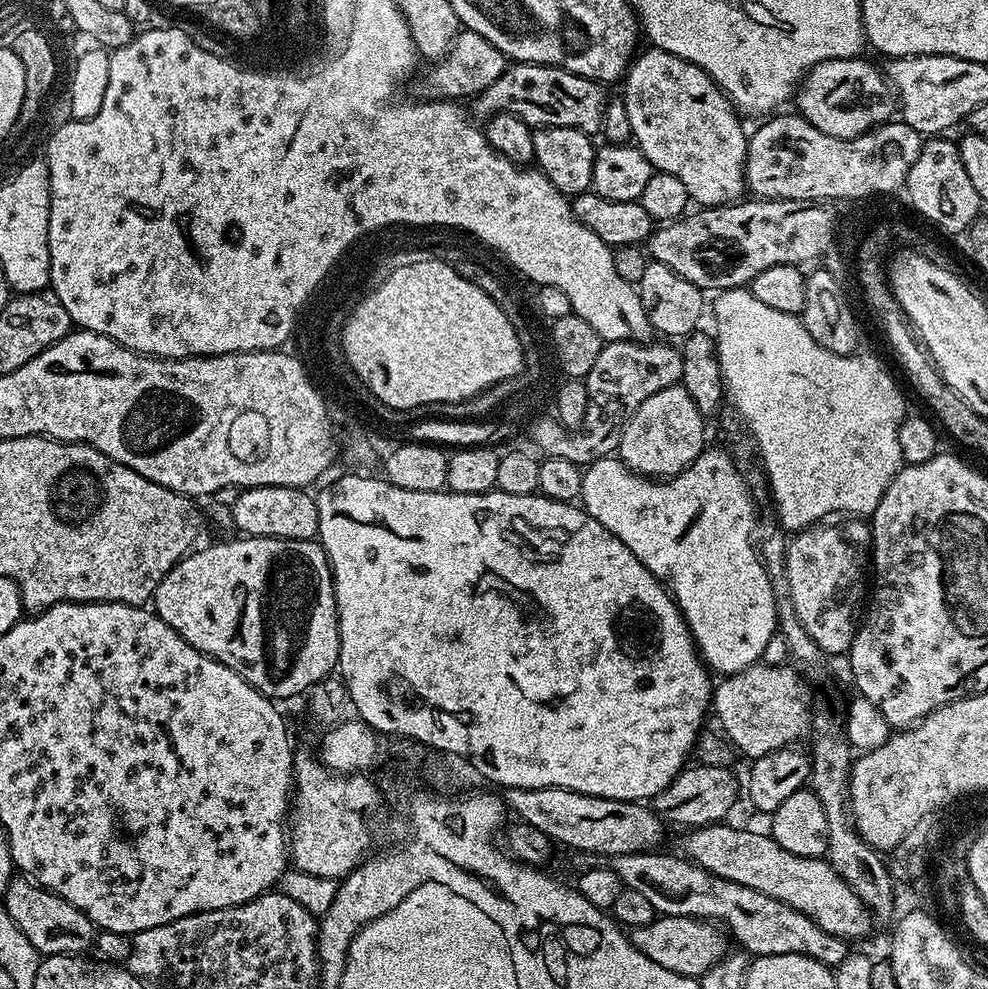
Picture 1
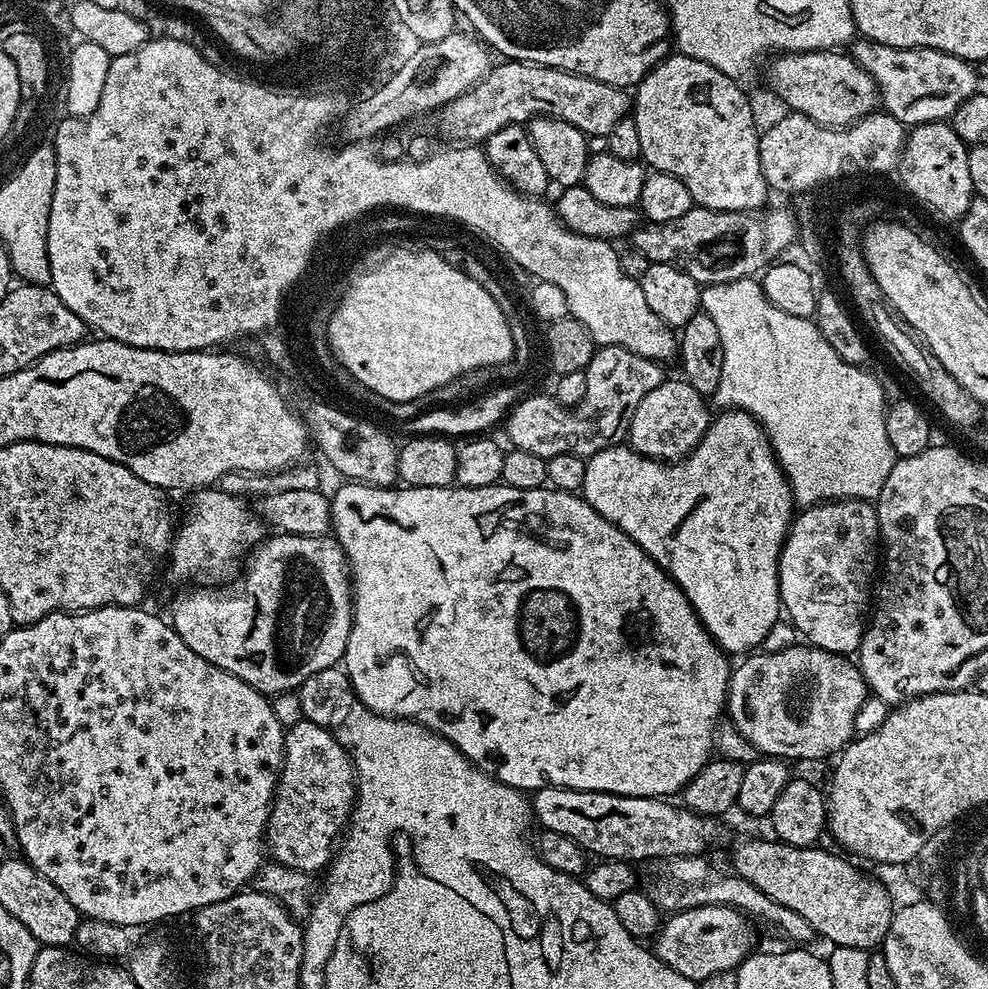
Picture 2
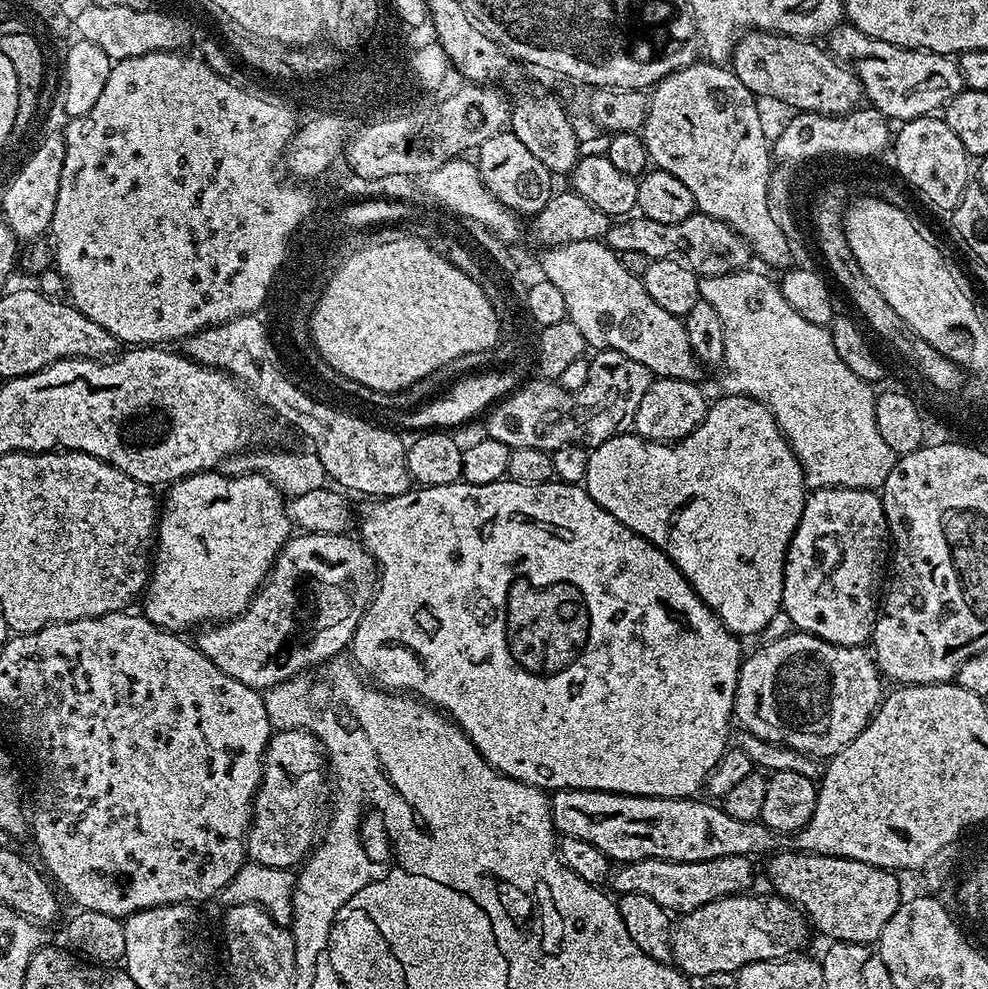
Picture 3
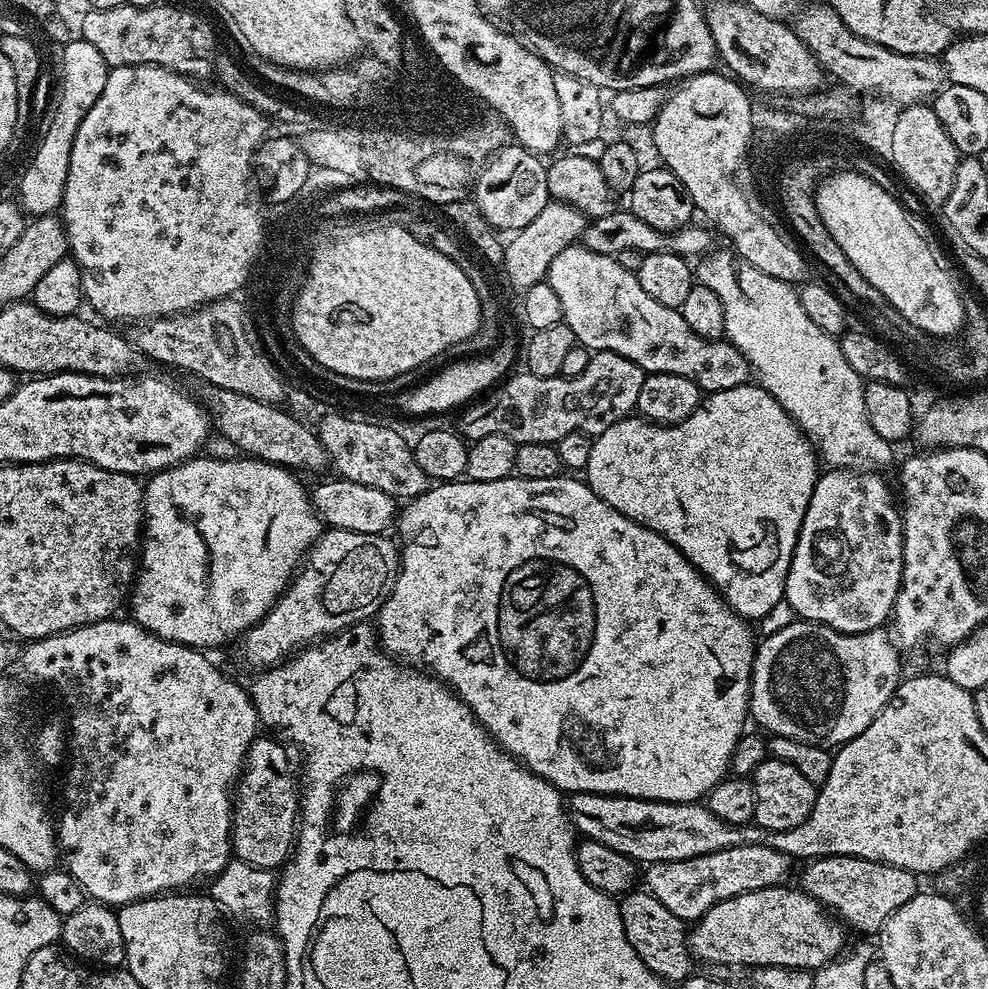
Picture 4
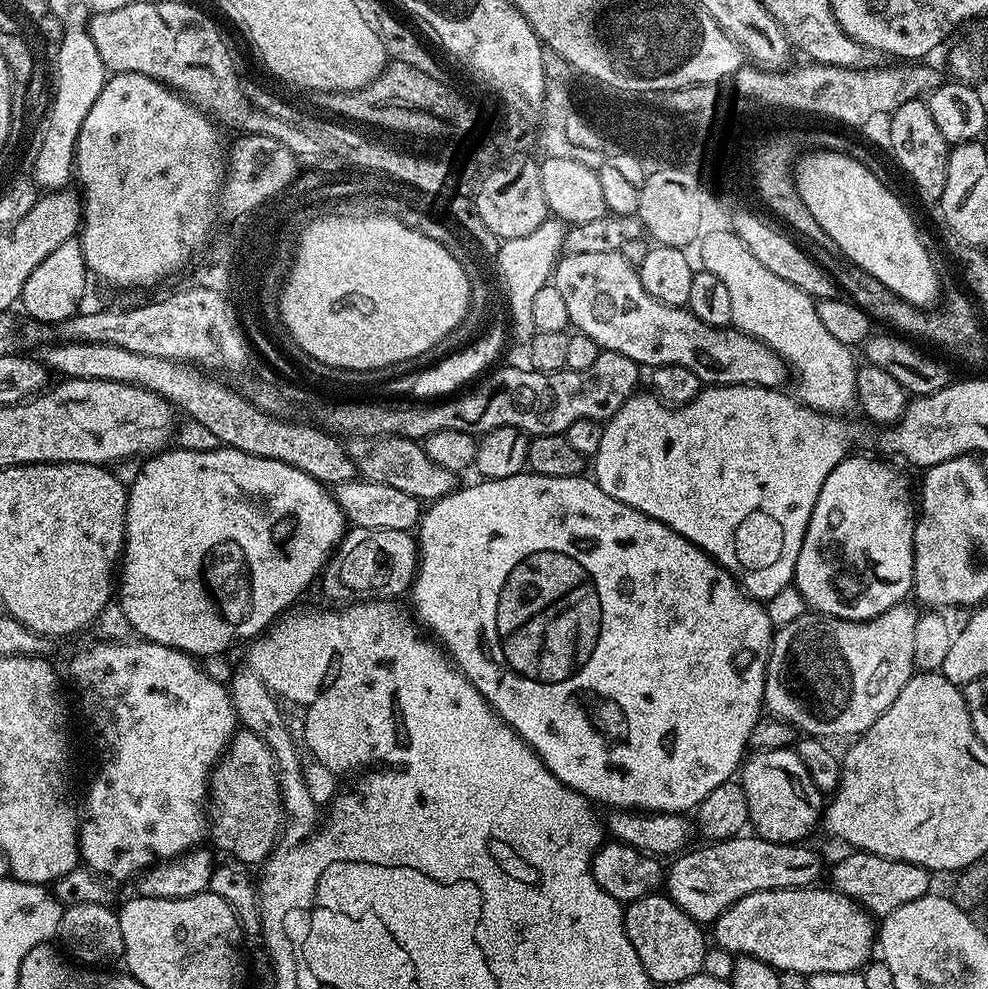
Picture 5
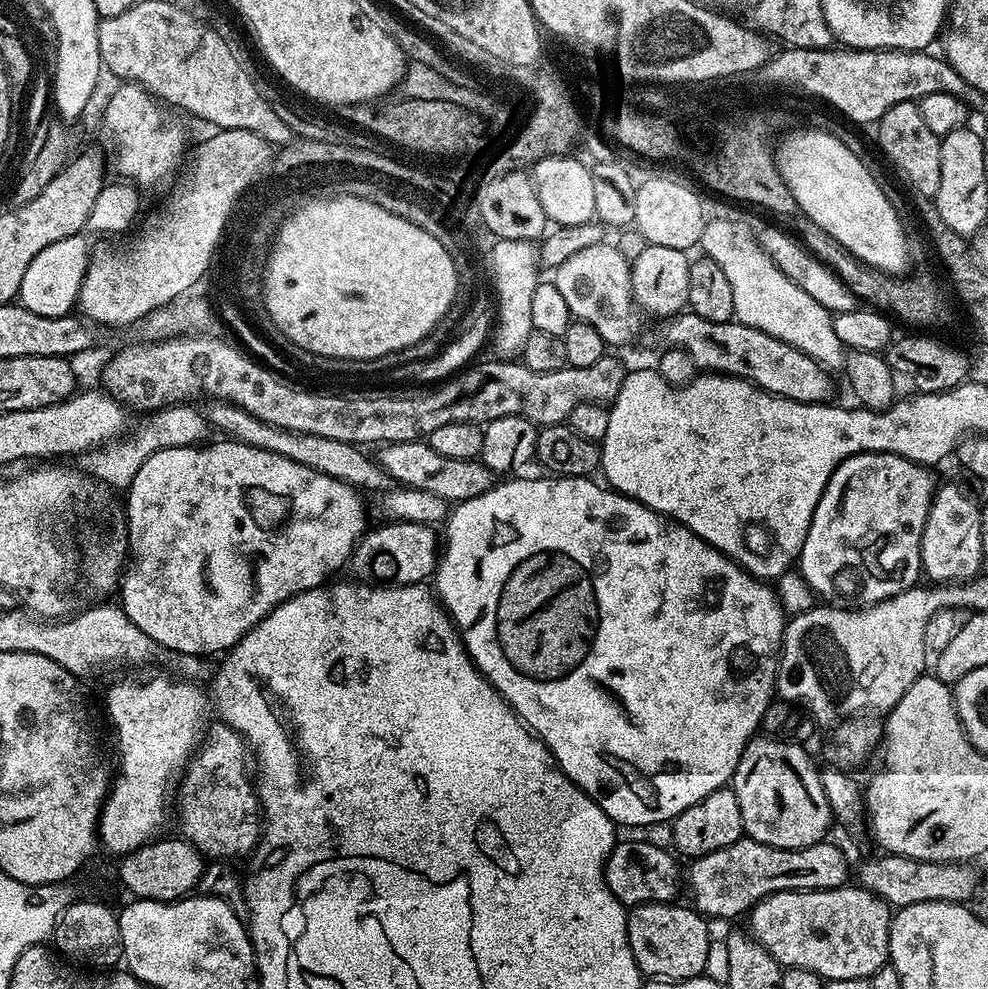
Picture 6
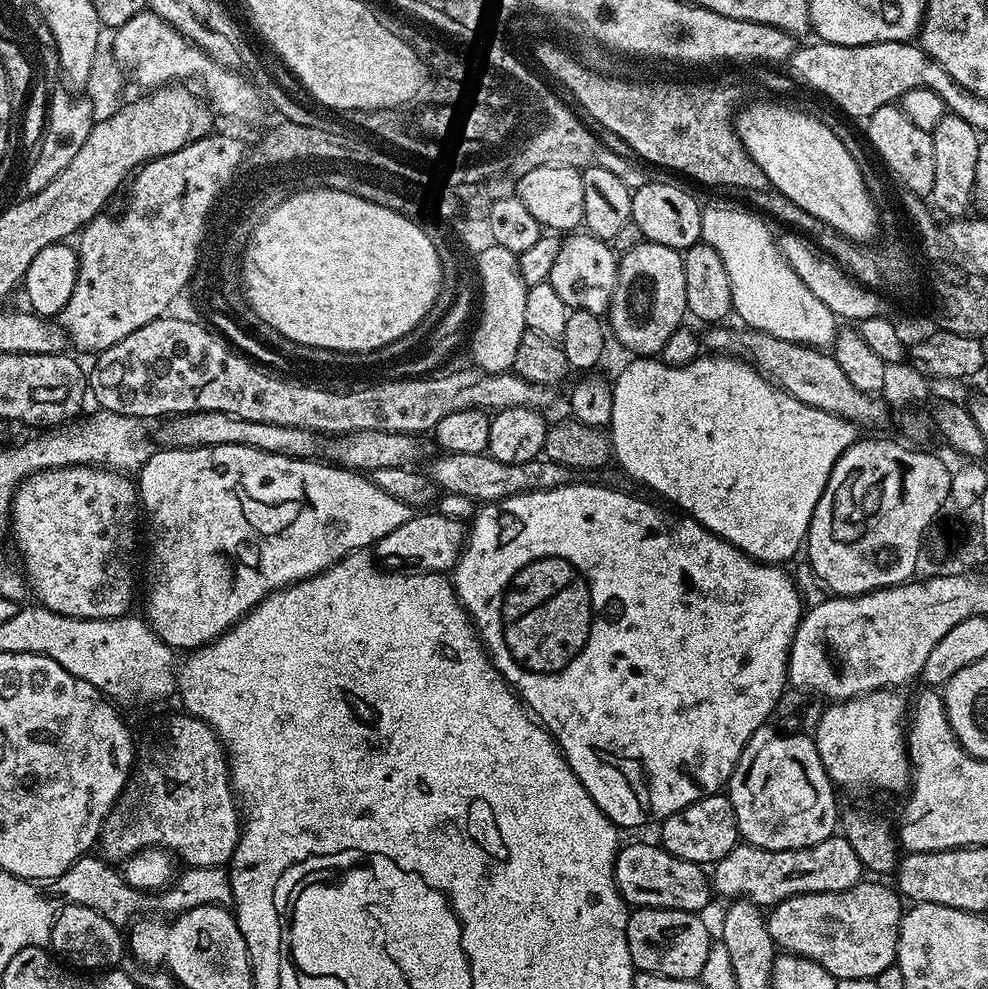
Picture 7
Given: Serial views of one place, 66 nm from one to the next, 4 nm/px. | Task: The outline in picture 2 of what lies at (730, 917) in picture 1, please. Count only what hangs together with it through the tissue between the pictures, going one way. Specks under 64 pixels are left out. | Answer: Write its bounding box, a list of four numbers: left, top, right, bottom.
[642,856,813,942]

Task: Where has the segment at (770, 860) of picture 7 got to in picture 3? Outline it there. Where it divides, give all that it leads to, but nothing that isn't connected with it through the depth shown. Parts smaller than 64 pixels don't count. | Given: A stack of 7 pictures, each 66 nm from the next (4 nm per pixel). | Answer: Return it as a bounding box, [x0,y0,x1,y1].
[610,856,752,914]

